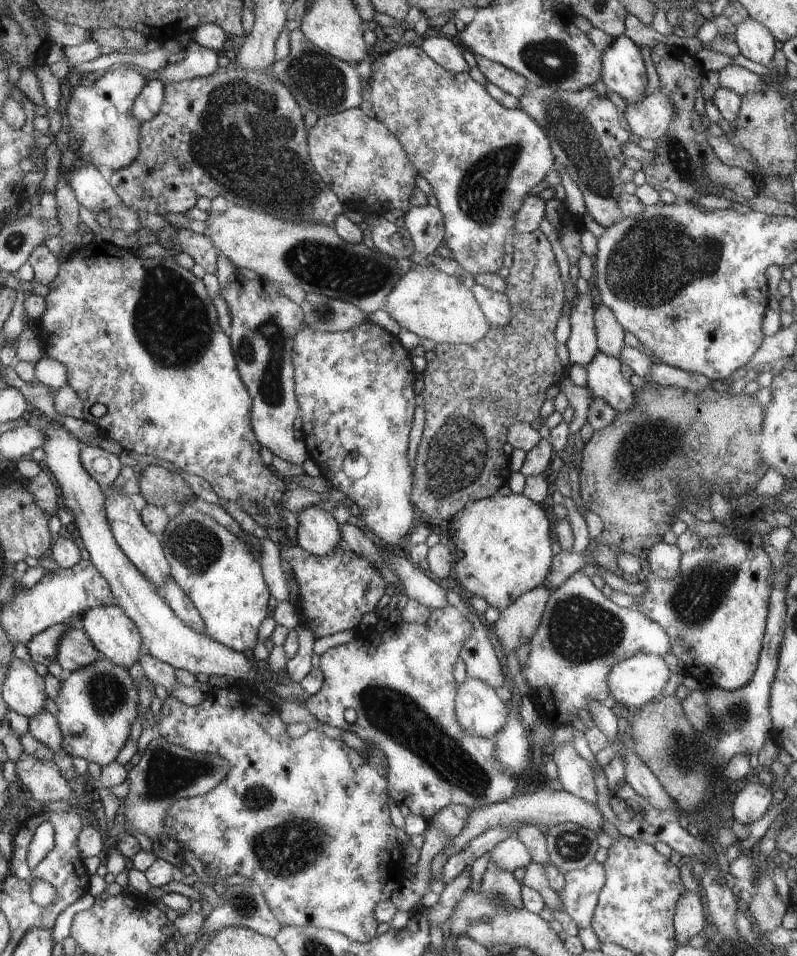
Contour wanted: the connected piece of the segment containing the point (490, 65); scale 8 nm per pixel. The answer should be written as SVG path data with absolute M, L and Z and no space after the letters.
M475 55L477 67L487 81L495 84L505 93L515 96L518 100L524 94L526 87L530 84L524 76L503 64L491 61L480 55Z

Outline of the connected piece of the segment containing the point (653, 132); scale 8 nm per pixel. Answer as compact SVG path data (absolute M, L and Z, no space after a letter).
M656 89L641 102L628 104L624 115L631 134L656 140L667 131L673 117L673 107L669 98L660 95Z

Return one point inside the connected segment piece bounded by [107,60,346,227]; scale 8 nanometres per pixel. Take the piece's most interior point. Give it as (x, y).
(238, 134)

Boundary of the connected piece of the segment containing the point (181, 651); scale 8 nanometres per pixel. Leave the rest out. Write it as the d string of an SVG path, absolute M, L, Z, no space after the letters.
M46 416L48 425L42 428L42 432L47 437L43 444L46 458L41 465L52 473L56 482L60 485L61 504L74 514L75 526L78 535L84 543L84 547L90 554L90 560L103 573L103 577L111 585L118 605L123 607L126 613L139 626L143 637L144 652L147 652L168 662L175 669L188 670L192 674L216 674L216 676L232 676L237 681L245 682L246 678L252 678L258 684L265 683L265 687L270 687L276 683L288 684L290 676L284 673L271 673L267 670L261 674L258 670L258 660L249 659L247 654L230 647L224 646L208 635L200 634L193 628L186 626L180 620L166 601L162 593L151 583L151 581L131 562L127 554L119 546L115 535L111 530L107 512L105 511L105 490L86 472L80 462L80 451L83 443L77 439L70 431L64 427L54 426Z

